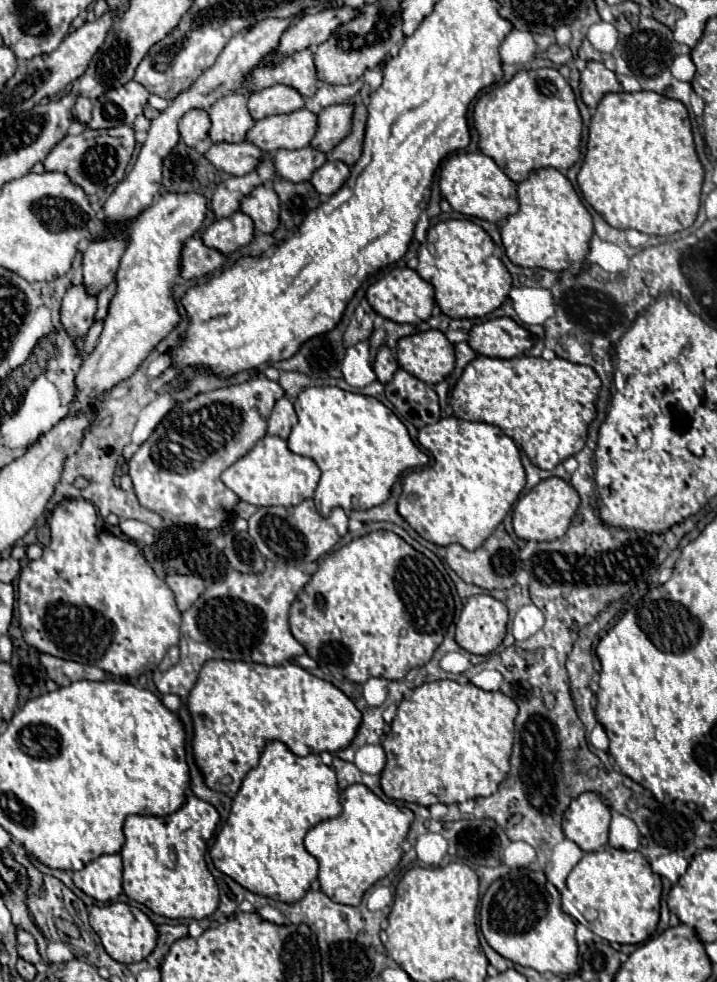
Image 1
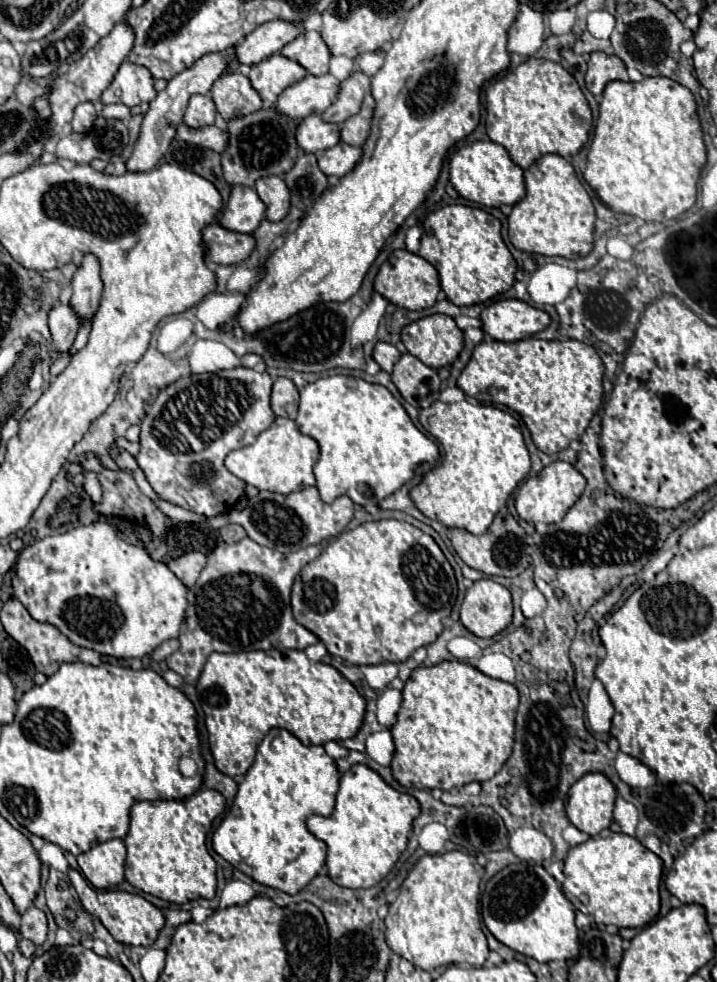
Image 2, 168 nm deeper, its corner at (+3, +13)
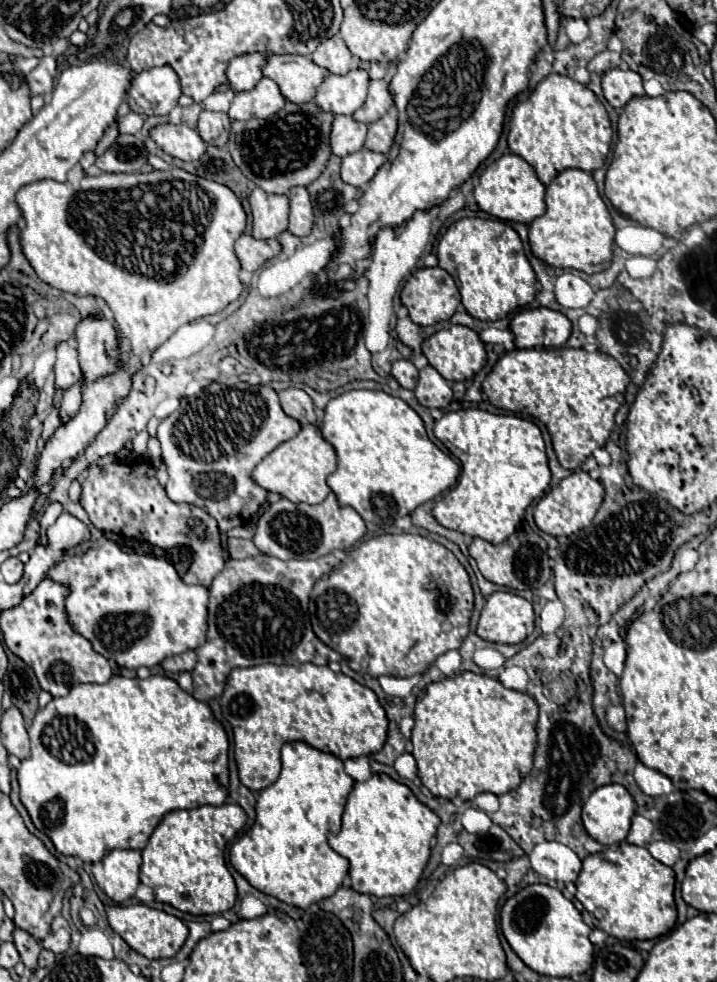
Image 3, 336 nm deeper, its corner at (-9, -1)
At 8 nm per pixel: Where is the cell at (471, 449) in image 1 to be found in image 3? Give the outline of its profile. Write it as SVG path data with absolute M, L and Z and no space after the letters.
M467 408L445 412L433 432L463 466L459 482L435 504L433 516L449 530L501 544L515 532L527 506L541 498L551 482L539 426L519 416Z

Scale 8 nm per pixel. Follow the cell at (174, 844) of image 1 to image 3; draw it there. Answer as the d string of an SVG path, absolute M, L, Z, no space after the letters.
M227 802L223 806L201 806L191 810L169 812L155 828L143 850L141 882L155 890L159 902L171 904L189 914L219 914L229 910L237 900L237 886L225 866L225 848L247 822L245 810Z

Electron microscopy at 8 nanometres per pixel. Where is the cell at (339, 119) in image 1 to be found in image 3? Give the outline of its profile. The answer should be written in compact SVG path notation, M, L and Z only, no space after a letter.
M371 80L367 100L365 100L365 104L353 114L353 118L369 124L369 122L379 120L391 106L393 106L393 96L391 96L391 92L389 92L389 84L387 84L385 80Z

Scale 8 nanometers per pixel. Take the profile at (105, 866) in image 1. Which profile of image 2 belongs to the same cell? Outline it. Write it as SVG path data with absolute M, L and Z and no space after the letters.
M115 838L103 844L97 844L89 852L77 856L79 868L83 876L99 890L115 888L123 882L123 866L125 866L125 844Z

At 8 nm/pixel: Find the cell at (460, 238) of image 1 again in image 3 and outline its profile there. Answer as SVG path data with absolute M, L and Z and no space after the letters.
M463 218L449 226L449 230L443 234L437 246L437 258L439 266L451 272L457 278L459 292L463 296L463 306L467 312L479 320L499 320L509 314L515 314L519 308L531 304L535 300L535 272L525 256L523 242L519 234L503 224L501 220L493 218Z

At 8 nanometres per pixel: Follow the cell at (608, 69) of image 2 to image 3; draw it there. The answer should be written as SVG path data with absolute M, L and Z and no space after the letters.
M613 68L607 70L601 78L603 82L603 92L607 102L619 112L623 110L623 106L635 98L635 96L645 96L643 90L643 80L637 72L633 70L621 70L621 68Z

